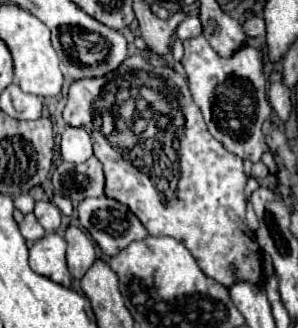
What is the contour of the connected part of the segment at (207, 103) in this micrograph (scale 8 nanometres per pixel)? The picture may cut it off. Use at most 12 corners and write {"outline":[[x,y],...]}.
{"outline":[[185,39],[181,65],[207,131],[257,163],[271,151],[263,49],[221,57]]}

